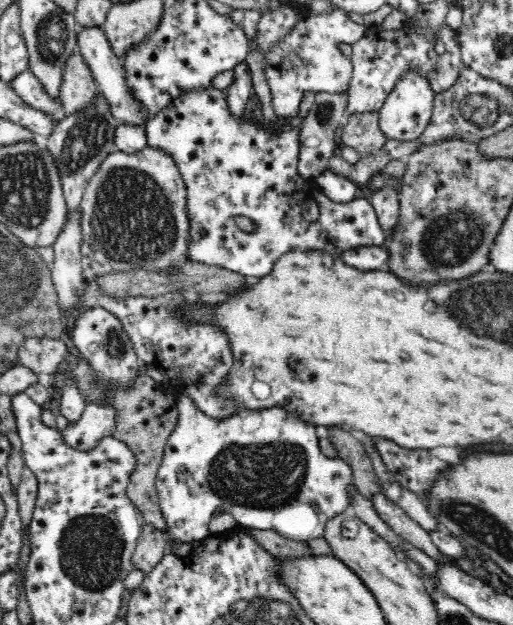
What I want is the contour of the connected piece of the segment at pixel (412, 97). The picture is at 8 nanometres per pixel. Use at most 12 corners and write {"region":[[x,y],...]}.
{"region":[[407,72],[378,112],[387,142],[417,141],[434,94]]}

